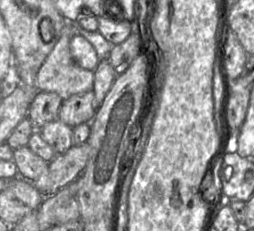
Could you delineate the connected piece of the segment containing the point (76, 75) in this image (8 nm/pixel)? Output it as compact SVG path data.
M67 23L58 42L38 70L39 91L53 92L66 100L93 89L94 71L78 66L70 54L69 43L76 33L76 25Z

